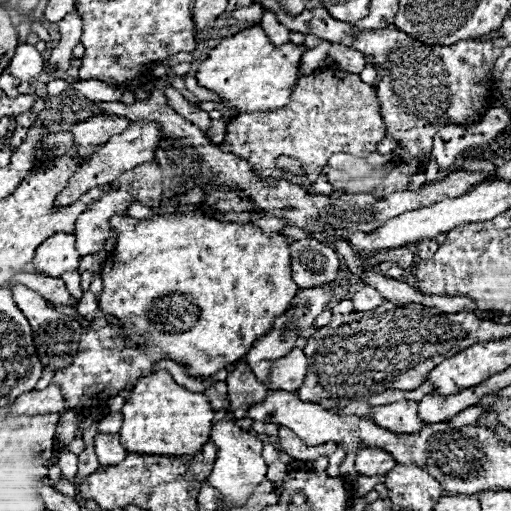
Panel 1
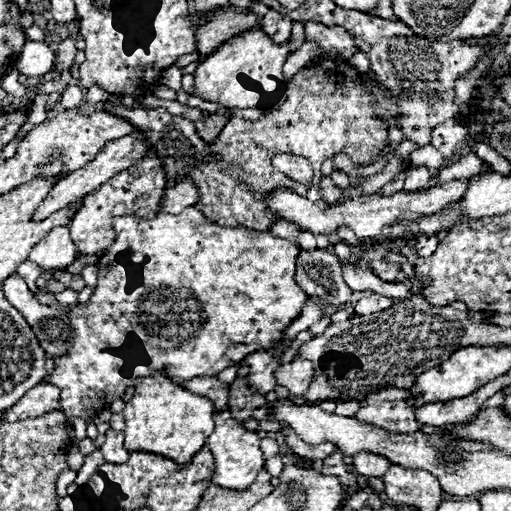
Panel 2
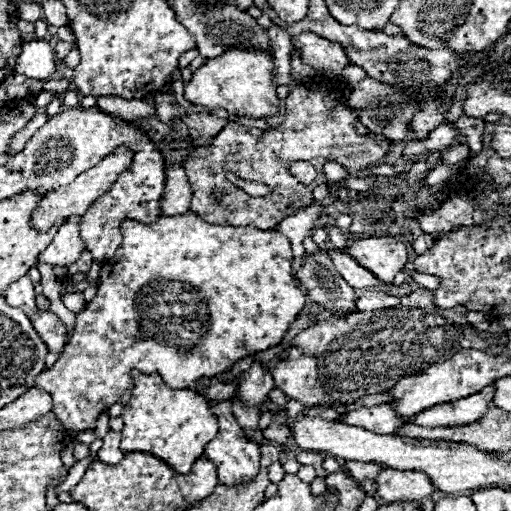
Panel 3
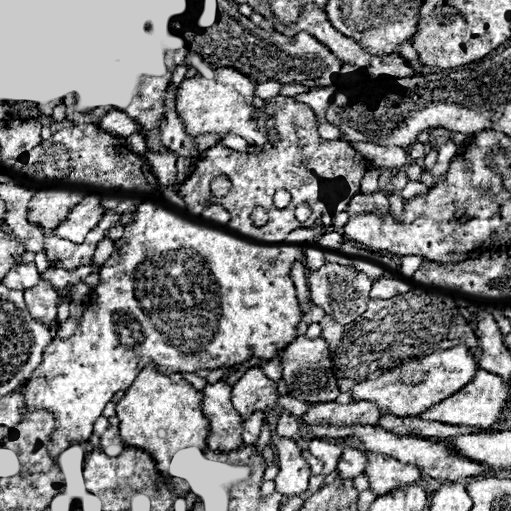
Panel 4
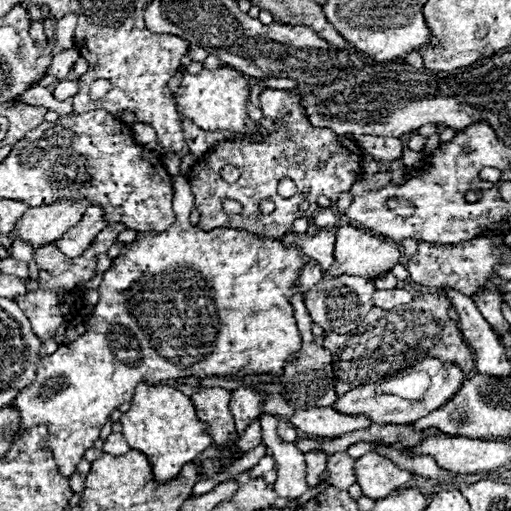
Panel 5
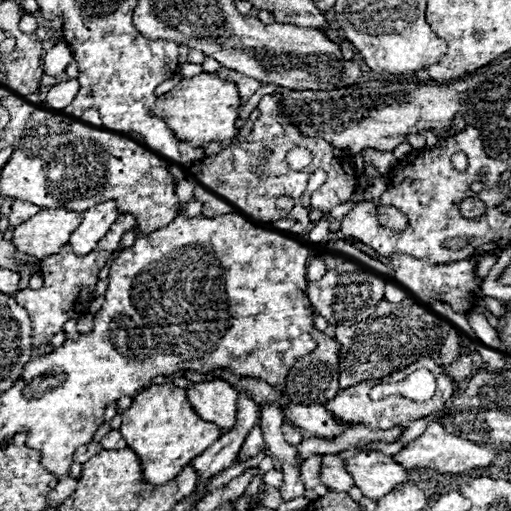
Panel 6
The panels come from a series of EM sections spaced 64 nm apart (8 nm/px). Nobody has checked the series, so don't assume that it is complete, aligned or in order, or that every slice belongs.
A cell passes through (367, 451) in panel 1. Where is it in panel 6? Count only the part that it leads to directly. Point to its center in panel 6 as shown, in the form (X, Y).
(334, 474)

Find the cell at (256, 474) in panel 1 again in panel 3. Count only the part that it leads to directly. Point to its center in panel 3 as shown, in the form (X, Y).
(238, 460)

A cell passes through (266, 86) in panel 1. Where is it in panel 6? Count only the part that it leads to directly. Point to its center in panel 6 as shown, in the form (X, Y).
(202, 109)

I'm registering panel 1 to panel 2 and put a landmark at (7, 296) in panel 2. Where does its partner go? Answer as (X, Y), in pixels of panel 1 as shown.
(13, 300)

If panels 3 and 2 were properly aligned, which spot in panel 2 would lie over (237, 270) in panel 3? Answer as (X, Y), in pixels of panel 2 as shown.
(239, 274)

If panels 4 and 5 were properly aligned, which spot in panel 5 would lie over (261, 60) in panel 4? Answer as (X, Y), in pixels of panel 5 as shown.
(260, 54)

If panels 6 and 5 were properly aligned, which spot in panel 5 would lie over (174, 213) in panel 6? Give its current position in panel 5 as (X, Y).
(172, 226)

